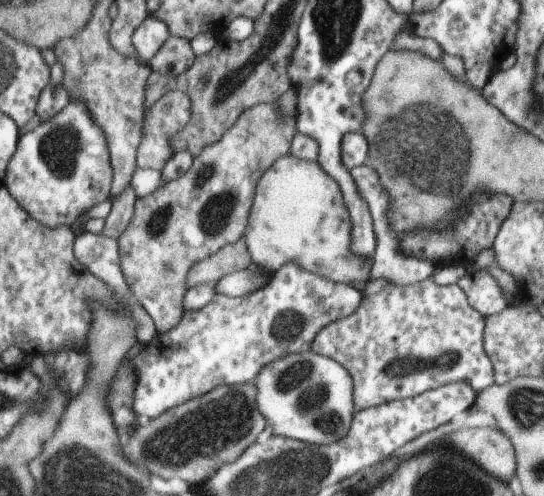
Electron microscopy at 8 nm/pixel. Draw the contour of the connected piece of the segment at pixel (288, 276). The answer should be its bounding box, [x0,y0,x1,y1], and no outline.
[130,262,362,421]

